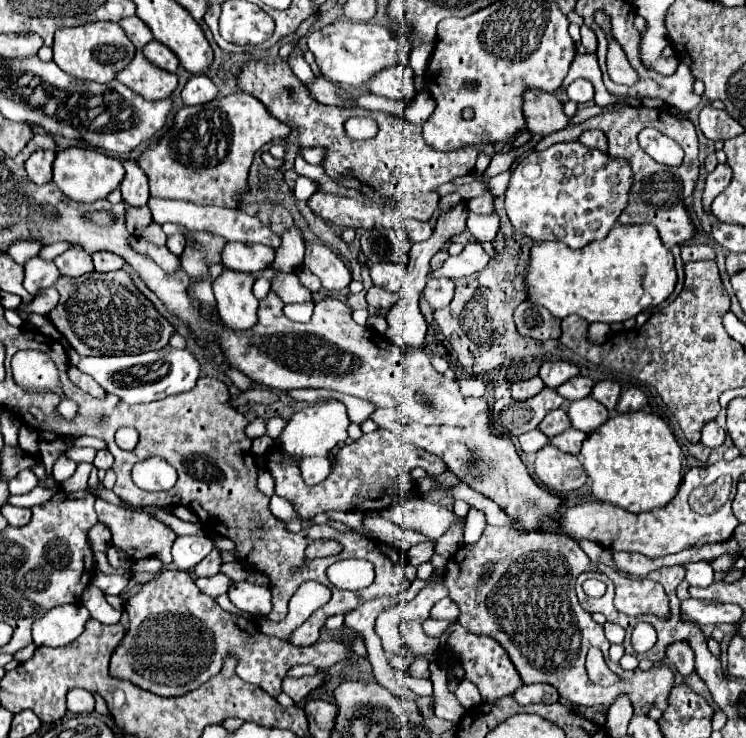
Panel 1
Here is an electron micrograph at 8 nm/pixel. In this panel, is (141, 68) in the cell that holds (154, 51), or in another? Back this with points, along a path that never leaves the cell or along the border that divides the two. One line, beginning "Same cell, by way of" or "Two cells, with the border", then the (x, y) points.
Two cells, with the border (141, 49), (141, 51), (144, 53), (144, 56), (152, 64), (154, 64), (154, 66), (158, 66), (158, 68), (163, 68), (168, 72), (176, 73)

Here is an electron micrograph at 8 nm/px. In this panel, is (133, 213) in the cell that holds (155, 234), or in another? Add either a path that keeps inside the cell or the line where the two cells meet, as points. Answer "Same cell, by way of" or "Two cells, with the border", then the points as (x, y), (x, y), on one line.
Two cells, with the border (141, 237), (142, 232), (144, 232), (144, 230), (148, 226), (150, 226), (150, 224), (152, 224), (153, 221)

